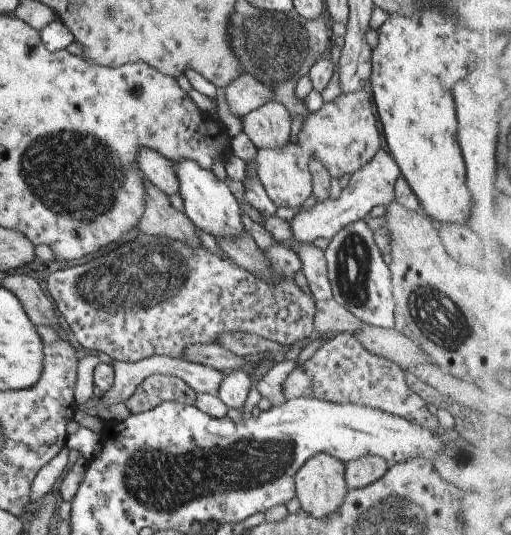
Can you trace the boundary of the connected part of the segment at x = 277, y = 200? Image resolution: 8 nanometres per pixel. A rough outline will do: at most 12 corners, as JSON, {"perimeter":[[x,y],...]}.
{"perimeter":[[364,89],[305,118],[295,142],[259,148],[256,177],[273,204],[312,192],[314,156],[352,176],[380,148]]}

